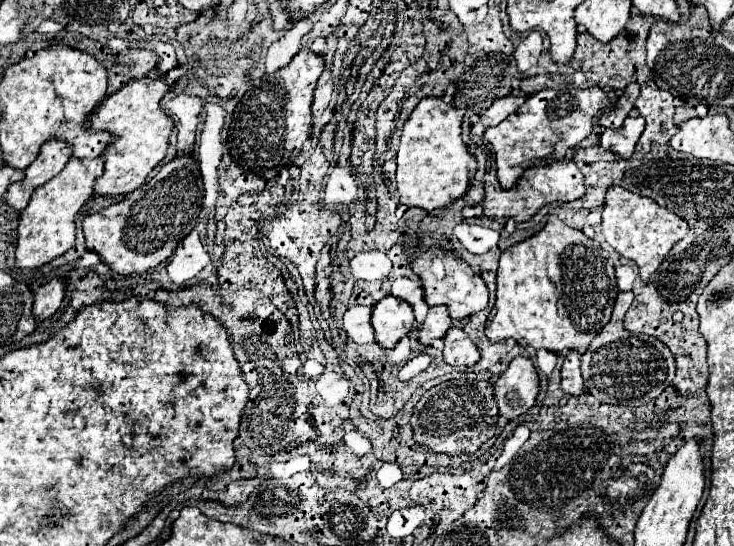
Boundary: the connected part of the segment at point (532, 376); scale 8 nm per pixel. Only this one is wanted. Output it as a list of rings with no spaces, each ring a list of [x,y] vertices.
[[[515,357],[493,387],[499,415],[515,419],[527,413],[527,409],[535,403],[539,393],[537,369],[529,357]]]

